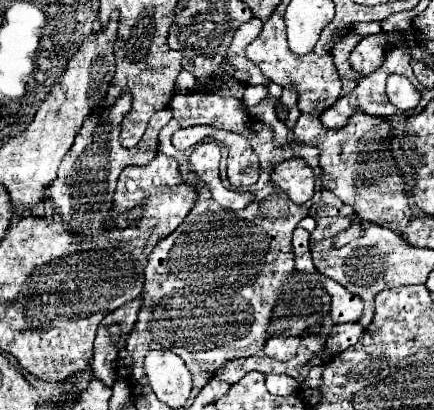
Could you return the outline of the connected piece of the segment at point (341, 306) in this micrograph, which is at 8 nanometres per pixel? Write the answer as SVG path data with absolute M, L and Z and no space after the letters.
M324 278L324 288L332 296L332 320L334 322L358 322L362 316L362 300L354 294L350 294L344 286L338 282L332 282L330 278Z

